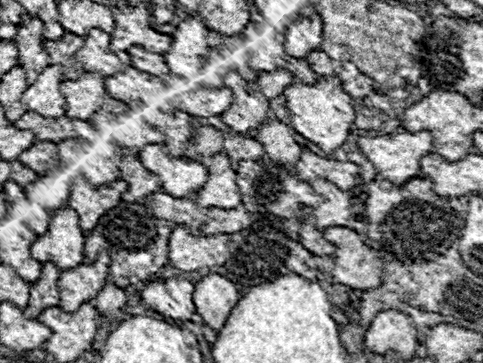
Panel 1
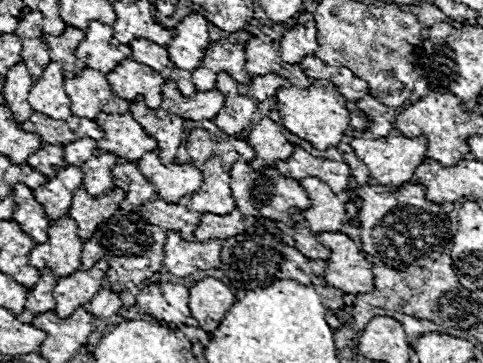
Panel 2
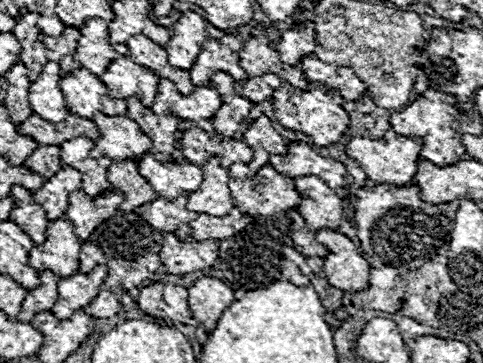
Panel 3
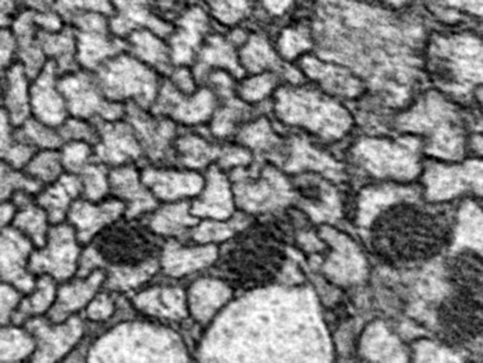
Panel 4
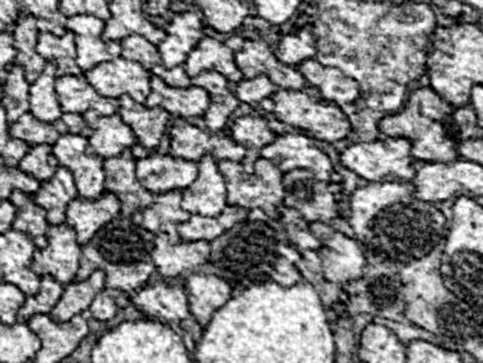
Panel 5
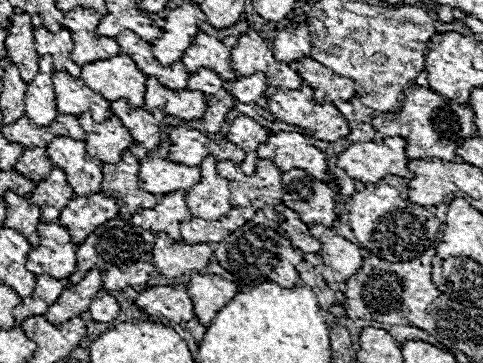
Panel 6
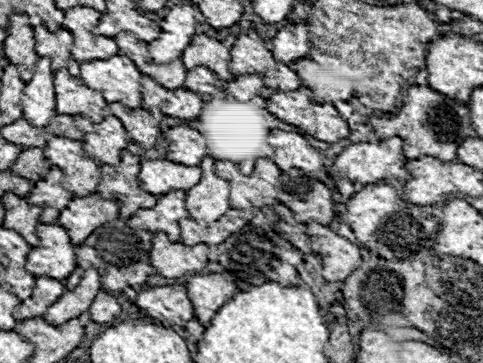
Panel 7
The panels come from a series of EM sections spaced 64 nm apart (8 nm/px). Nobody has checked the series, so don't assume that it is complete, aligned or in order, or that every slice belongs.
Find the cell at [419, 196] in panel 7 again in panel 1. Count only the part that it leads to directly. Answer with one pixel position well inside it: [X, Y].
[478, 176]

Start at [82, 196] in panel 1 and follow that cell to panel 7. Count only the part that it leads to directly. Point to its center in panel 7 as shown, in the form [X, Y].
[84, 214]

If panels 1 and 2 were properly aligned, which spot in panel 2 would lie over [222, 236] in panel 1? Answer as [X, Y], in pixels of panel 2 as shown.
[217, 241]

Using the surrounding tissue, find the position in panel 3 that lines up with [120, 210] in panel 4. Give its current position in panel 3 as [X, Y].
[116, 205]

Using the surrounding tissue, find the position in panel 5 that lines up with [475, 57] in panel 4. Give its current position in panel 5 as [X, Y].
[478, 50]

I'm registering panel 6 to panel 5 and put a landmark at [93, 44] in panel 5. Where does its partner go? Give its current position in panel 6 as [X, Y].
[91, 42]

